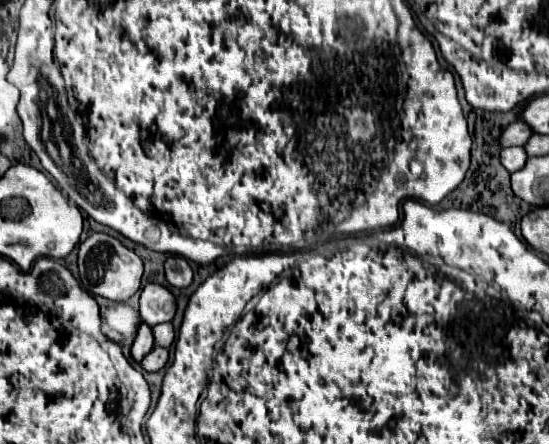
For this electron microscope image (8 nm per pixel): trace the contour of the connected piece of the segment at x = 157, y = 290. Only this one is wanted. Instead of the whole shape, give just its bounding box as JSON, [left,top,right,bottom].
[140,284,176,326]

